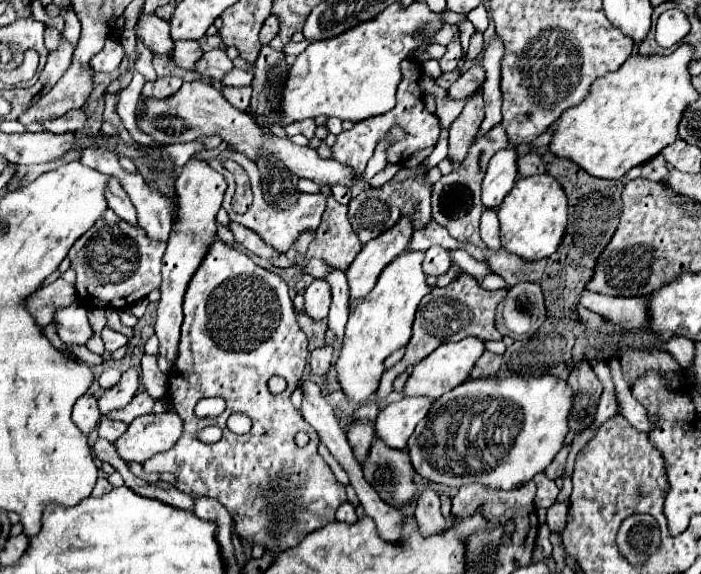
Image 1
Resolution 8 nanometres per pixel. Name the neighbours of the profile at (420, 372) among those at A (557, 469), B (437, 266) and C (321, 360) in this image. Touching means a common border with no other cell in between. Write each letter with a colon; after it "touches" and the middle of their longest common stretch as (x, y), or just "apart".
A: apart
B: apart
C: apart

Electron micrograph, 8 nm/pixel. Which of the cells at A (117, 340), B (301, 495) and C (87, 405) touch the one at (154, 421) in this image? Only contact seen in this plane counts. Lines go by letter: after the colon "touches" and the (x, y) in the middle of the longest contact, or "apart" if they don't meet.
A: apart
B: touches (175, 443)
C: apart

